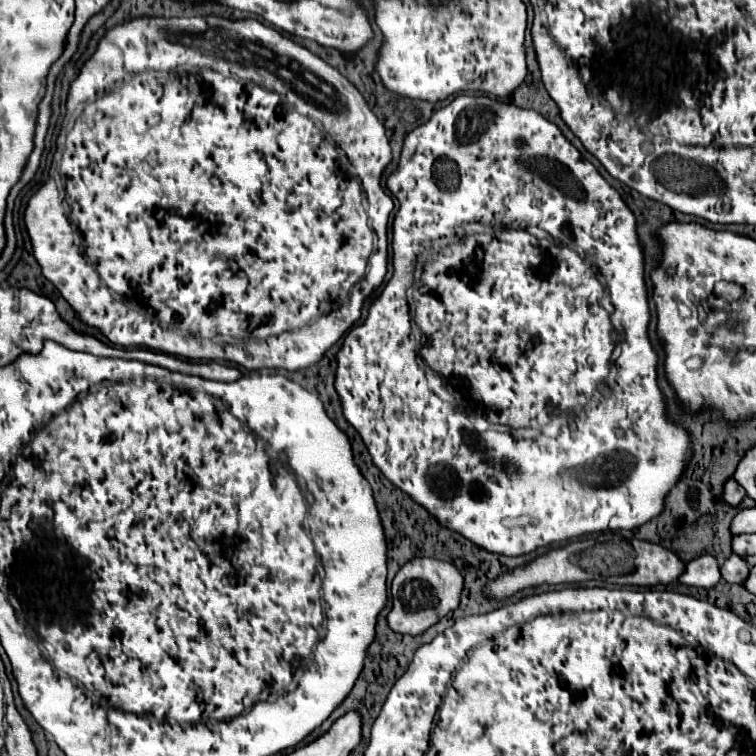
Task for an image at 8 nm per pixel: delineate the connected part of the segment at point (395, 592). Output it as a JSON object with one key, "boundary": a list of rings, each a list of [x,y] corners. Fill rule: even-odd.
{"boundary":[[[415,558],[407,562],[391,582],[391,610],[387,614],[387,624],[393,632],[417,636],[429,626],[437,624],[443,616],[459,606],[459,596],[463,590],[463,576],[451,562]]]}

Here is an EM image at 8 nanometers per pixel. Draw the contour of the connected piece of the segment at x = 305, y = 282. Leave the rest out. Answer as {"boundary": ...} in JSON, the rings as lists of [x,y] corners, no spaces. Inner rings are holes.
{"boundary":[[[143,16],[143,18],[133,18],[133,20],[129,20],[129,22],[125,22],[125,24],[119,24],[119,26],[115,26],[115,28],[109,28],[109,30],[107,30],[107,32],[105,32],[105,34],[103,34],[103,38],[101,38],[101,40],[99,40],[99,44],[97,44],[97,50],[95,50],[95,52],[93,52],[93,56],[91,56],[91,58],[89,58],[89,60],[85,60],[85,64],[83,64],[83,66],[81,66],[81,70],[79,70],[79,74],[77,74],[77,78],[75,78],[75,80],[73,80],[73,82],[71,82],[71,84],[69,84],[69,96],[67,96],[67,106],[83,106],[83,108],[81,108],[81,114],[79,114],[79,118],[77,118],[77,120],[75,120],[75,124],[73,124],[73,128],[71,128],[71,130],[69,130],[69,132],[67,132],[67,140],[65,140],[65,150],[63,150],[63,158],[61,158],[61,166],[59,166],[59,172],[61,172],[61,176],[65,176],[65,180],[67,180],[67,188],[65,188],[65,192],[61,192],[61,190],[59,190],[59,188],[57,188],[57,184],[55,184],[55,180],[53,180],[53,178],[49,178],[49,180],[47,180],[47,182],[45,182],[45,184],[43,184],[43,186],[41,186],[41,188],[39,188],[39,190],[37,190],[37,192],[35,192],[35,194],[33,194],[33,196],[31,196],[31,198],[29,198],[29,202],[27,202],[27,208],[25,208],[25,226],[27,226],[27,234],[29,234],[29,238],[31,238],[31,246],[33,246],[33,256],[35,256],[35,260],[37,260],[37,262],[39,262],[39,266],[41,266],[41,272],[43,272],[43,276],[45,276],[45,278],[47,278],[47,280],[49,280],[49,282],[51,282],[51,284],[53,284],[53,286],[55,286],[55,288],[57,288],[57,290],[59,290],[59,292],[61,292],[61,296],[63,296],[63,298],[65,298],[65,300],[67,300],[67,302],[69,302],[69,306],[71,306],[71,308],[73,308],[73,310],[75,310],[75,312],[77,312],[77,316],[79,316],[79,320],[81,320],[81,322],[83,322],[83,324],[87,324],[87,326],[91,326],[91,328],[97,328],[97,330],[99,330],[99,332],[101,332],[101,334],[103,334],[103,336],[105,336],[105,338],[107,338],[107,340],[109,340],[109,342],[111,342],[111,344],[117,344],[117,346],[123,346],[123,348],[143,348],[143,346],[145,346],[145,348],[147,348],[147,350],[161,350],[161,352],[163,352],[163,354],[171,354],[171,356],[177,356],[177,358],[187,358],[187,360],[223,360],[223,362],[233,362],[233,364],[239,364],[239,366],[243,366],[243,368],[247,368],[247,370],[261,370],[261,368],[275,368],[275,370],[289,370],[289,372],[295,372],[295,370],[303,370],[303,368],[309,368],[309,366],[311,366],[311,364],[317,364],[317,362],[319,362],[319,360],[321,360],[321,358],[323,358],[323,356],[325,356],[325,352],[327,352],[327,350],[329,350],[329,348],[331,348],[331,346],[333,346],[333,344],[337,344],[337,342],[339,342],[339,338],[341,338],[341,336],[343,336],[343,334],[345,334],[345,332],[347,332],[347,330],[349,330],[349,328],[351,328],[351,326],[353,326],[353,324],[355,324],[355,322],[357,322],[357,320],[359,320],[359,318],[361,318],[361,308],[363,308],[363,302],[365,302],[365,298],[367,298],[367,296],[371,296],[371,292],[375,292],[375,290],[377,290],[377,288],[379,288],[379,286],[381,286],[381,284],[383,284],[383,280],[385,280],[385,274],[387,274],[387,222],[389,222],[389,214],[391,214],[391,210],[393,210],[393,200],[391,200],[391,198],[389,198],[389,196],[387,196],[387,194],[385,194],[385,190],[383,190],[383,188],[381,188],[381,176],[383,176],[383,172],[385,172],[385,168],[387,168],[387,166],[389,166],[389,164],[391,164],[391,158],[393,158],[393,156],[391,156],[391,146],[389,146],[389,138],[387,138],[387,134],[385,134],[385,126],[383,126],[383,124],[381,124],[381,122],[379,122],[379,120],[377,120],[377,116],[375,116],[375,114],[373,114],[373,112],[371,112],[371,108],[369,108],[369,106],[367,106],[367,102],[365,102],[365,98],[363,98],[363,96],[361,96],[361,92],[359,92],[359,90],[357,90],[357,88],[355,88],[355,86],[353,86],[353,84],[349,84],[349,80],[347,80],[347,78],[345,78],[345,76],[341,76],[341,74],[339,74],[339,72],[337,72],[337,70],[335,70],[335,68],[333,68],[333,66],[329,66],[329,64],[327,64],[327,62],[325,62],[325,60],[321,60],[321,58],[319,58],[319,56],[315,56],[315,54],[313,54],[313,52],[309,52],[309,50],[307,50],[307,48],[303,48],[303,46],[301,46],[301,44],[297,44],[297,42],[293,42],[293,40],[291,40],[291,38],[287,38],[287,36],[283,36],[283,34],[281,34],[281,32],[279,32],[279,30],[275,30],[275,28],[273,28],[273,26],[267,26],[267,24],[263,24],[263,22],[259,22],[259,20],[255,20],[255,18],[241,18],[241,20],[227,20],[227,18],[215,18],[215,20],[219,20],[219,26],[215,26],[215,28],[207,28],[207,30],[203,30],[203,32],[201,32],[201,34],[195,34],[195,32],[191,32],[191,30],[173,30],[173,28],[171,28],[171,24],[169,24],[169,22],[171,22],[171,18],[159,18],[159,16]],[[197,36],[201,36],[201,40],[199,40],[199,42],[189,42],[189,38],[197,38]],[[107,70],[111,70],[111,72],[113,72],[113,76],[107,76]],[[335,94],[337,94],[337,98],[339,98],[339,102],[337,102],[337,106],[335,106],[335,100],[333,100],[333,96],[335,96]],[[75,228],[77,228],[77,230],[79,230],[79,232],[81,232],[81,234],[83,234],[83,236],[87,236],[87,234],[89,234],[89,260],[87,260],[87,256],[85,256],[85,254],[83,254],[83,252],[81,252],[81,250],[79,250],[79,246],[77,246],[77,244],[75,244]],[[219,336],[223,336],[223,338],[233,338],[233,340],[229,340],[229,342],[217,342],[217,340],[215,340],[215,338],[219,338]]]}

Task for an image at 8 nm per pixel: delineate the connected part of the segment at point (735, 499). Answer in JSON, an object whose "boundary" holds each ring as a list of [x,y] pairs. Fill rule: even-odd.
{"boundary":[[[731,478],[723,488],[723,500],[731,506],[739,506],[739,502],[745,498],[745,490]]]}

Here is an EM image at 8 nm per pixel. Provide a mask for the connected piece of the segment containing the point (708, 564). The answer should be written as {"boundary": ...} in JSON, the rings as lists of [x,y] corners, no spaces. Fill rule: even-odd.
{"boundary":[[[709,554],[693,558],[685,564],[685,572],[679,576],[681,584],[695,586],[695,588],[713,588],[721,580],[717,560]]]}

